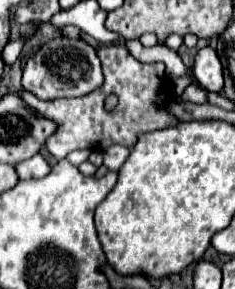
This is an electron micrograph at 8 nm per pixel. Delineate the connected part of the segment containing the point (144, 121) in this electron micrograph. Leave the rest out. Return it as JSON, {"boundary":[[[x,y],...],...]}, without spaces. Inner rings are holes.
{"boundary":[[[123,42],[101,46],[101,48],[97,48],[97,54],[99,54],[99,60],[103,66],[105,82],[101,88],[93,90],[87,96],[59,98],[59,100],[43,102],[25,90],[17,92],[31,110],[35,110],[43,118],[51,118],[57,124],[55,134],[51,134],[45,142],[45,148],[57,160],[65,158],[73,150],[89,150],[93,146],[99,152],[113,144],[131,148],[135,144],[135,138],[139,132],[159,130],[159,128],[169,128],[169,126],[179,124],[179,118],[169,112],[169,92],[167,92],[163,62],[143,64],[127,52]],[[111,92],[117,94],[117,106],[111,112],[107,112],[103,108],[103,102]]]}

